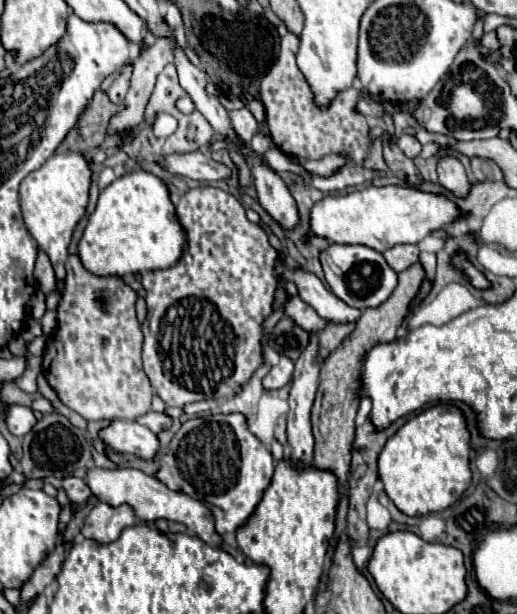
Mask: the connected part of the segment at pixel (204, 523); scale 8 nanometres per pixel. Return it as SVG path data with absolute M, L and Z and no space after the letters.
M92 468L86 476L86 482L92 490L94 496L98 496L100 500L108 502L110 506L120 506L120 504L130 504L136 512L136 516L142 522L154 522L158 518L166 518L166 520L176 520L186 524L188 532L202 538L206 544L210 546L220 546L222 544L222 536L216 532L214 522L212 522L212 512L196 498L184 494L184 492L174 492L168 490L162 482L158 482L156 478L144 474L142 470L134 470L134 468L116 468L116 470L104 470L104 468Z

